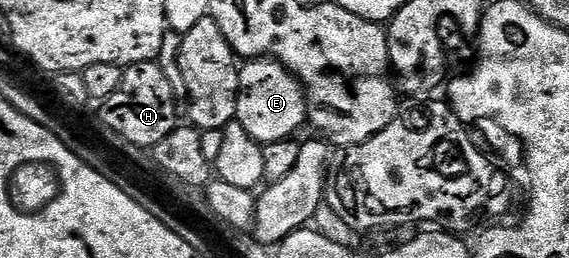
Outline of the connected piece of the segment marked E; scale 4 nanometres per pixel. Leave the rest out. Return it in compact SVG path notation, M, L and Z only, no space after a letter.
M251 58L239 69L239 101L235 111L238 122L254 140L265 145L292 139L307 119L307 94L298 78L270 58Z

